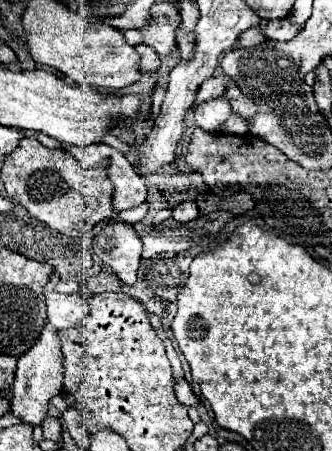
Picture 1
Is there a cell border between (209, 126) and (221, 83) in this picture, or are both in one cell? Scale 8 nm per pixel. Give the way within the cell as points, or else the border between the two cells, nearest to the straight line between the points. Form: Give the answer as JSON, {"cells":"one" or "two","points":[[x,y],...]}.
{"cells":"two","points":[[195,105],[198,105],[200,102],[203,102],[204,100],[211,100],[212,98],[219,98],[220,96],[224,95]]}

